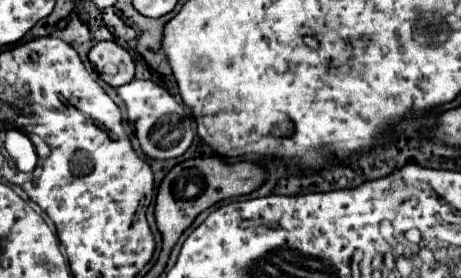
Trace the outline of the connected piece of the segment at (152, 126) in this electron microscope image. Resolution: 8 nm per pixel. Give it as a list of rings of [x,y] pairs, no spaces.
[[[131,80],[129,84],[117,88],[117,94],[125,102],[127,118],[135,126],[135,136],[145,156],[157,160],[171,160],[179,158],[191,146],[193,118],[181,104],[173,100],[173,96],[165,88],[157,86],[151,80]]]

